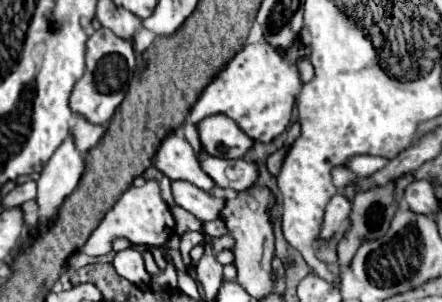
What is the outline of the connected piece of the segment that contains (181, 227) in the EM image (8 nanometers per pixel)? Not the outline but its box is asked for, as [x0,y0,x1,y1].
[172,206,202,234]

